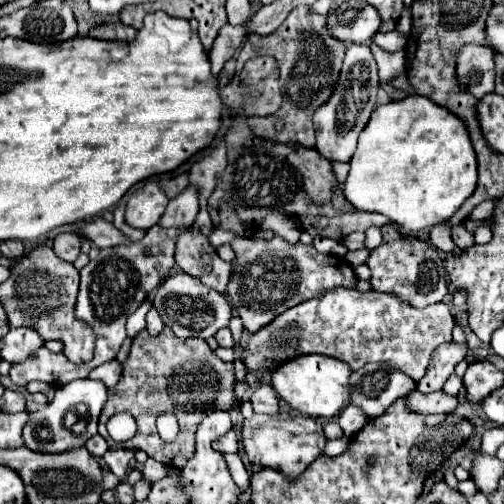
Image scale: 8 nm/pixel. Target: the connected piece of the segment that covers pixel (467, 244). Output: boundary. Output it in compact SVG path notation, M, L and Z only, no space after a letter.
M459 224L459 226L455 226L455 228L453 228L453 242L455 242L455 246L457 246L459 250L471 248L471 246L475 244L473 234L471 234L471 232L467 232L463 224Z

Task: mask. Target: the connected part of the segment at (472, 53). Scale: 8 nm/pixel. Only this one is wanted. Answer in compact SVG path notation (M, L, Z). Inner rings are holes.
M461 46L457 54L457 86L459 90L481 98L493 90L495 80L495 62L489 46Z

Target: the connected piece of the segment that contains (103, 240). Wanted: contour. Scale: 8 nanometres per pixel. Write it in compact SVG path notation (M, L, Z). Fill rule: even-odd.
M95 218L93 222L81 226L77 232L87 236L97 248L113 248L121 244L131 244L131 238L127 234L123 234L119 228L113 226L113 222L107 222L103 218Z

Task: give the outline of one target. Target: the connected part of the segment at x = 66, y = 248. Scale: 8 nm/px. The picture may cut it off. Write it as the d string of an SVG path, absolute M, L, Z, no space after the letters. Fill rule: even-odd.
M75 232L57 234L57 236L55 236L55 242L53 242L53 250L57 252L59 258L63 258L63 260L67 260L67 262L73 262L73 260L79 256L79 250L81 250L79 236L77 236Z

